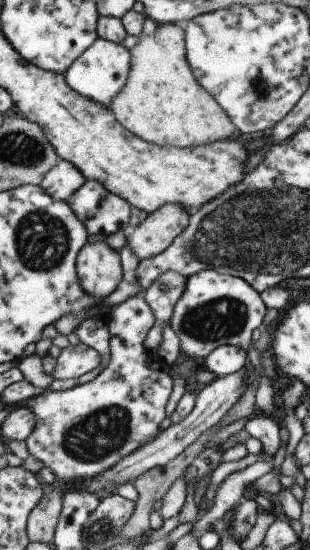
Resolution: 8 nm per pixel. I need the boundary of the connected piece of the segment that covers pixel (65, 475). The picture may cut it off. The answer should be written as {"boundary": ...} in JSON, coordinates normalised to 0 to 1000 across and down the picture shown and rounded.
{"boundary":[[[439,535],[423,542],[413,542],[403,549],[381,553],[358,565],[358,576],[348,580],[352,600],[358,605],[358,658],[332,671],[329,678],[319,678],[300,691],[281,698],[258,698],[242,705],[200,711],[135,711],[126,720],[116,720],[103,727],[87,727],[77,740],[58,742],[94,742],[100,749],[119,758],[119,776],[103,785],[103,791],[81,800],[94,824],[113,833],[126,835],[158,849],[174,864],[181,864],[181,878],[194,884],[229,885],[265,885],[271,873],[319,865],[323,860],[339,858],[361,847],[371,847],[381,840],[390,840],[406,829],[432,824],[435,816],[458,813],[474,807],[487,798],[497,798],[519,785],[523,765],[535,762],[535,736],[542,736],[542,725],[555,718],[555,707],[561,707],[561,693],[555,693],[555,682],[545,673],[555,667],[542,667],[523,655],[503,651],[503,644],[487,642],[471,635],[465,620],[477,613],[477,602],[497,595],[503,578],[494,562],[484,558],[477,545],[468,542],[468,535]]]}

